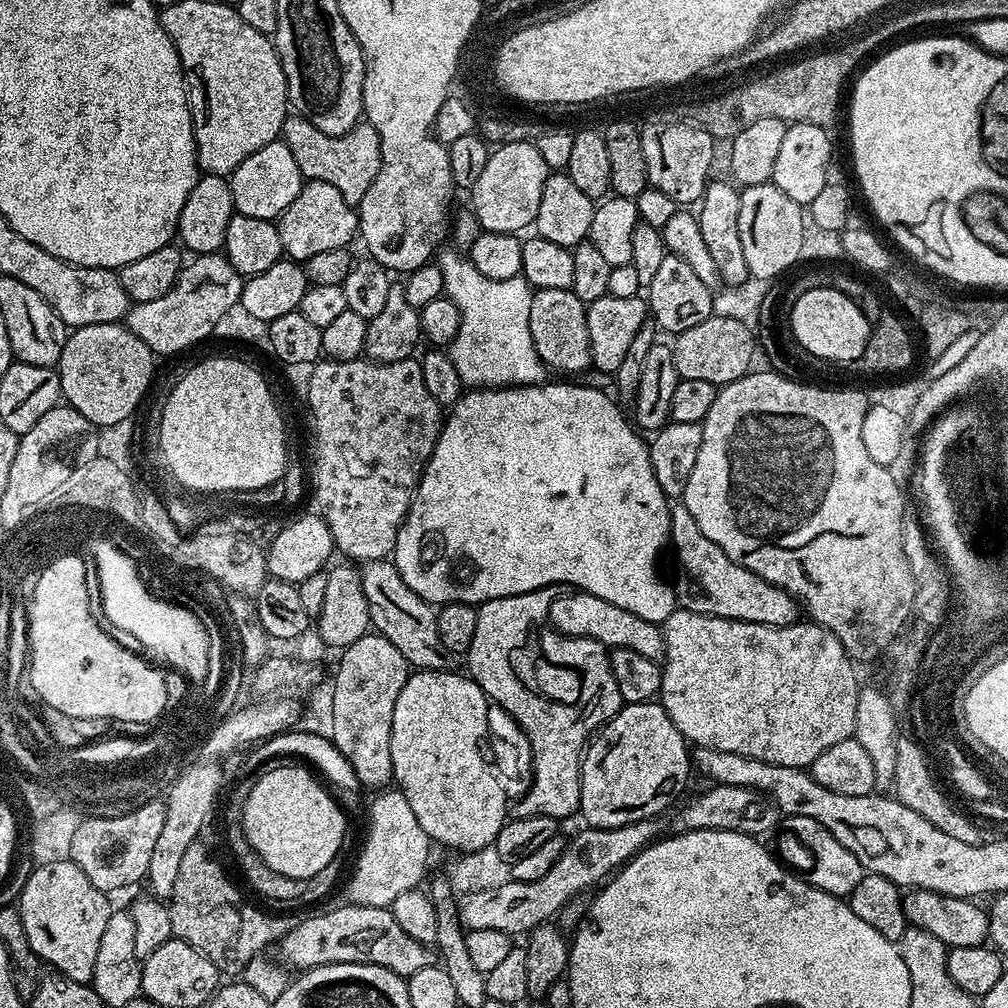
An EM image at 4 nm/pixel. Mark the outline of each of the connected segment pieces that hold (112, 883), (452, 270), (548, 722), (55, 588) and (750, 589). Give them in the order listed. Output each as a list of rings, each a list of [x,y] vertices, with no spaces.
[[[157,798],[134,812],[124,812],[114,818],[89,816],[81,819],[80,825],[74,830],[74,851],[68,855],[69,859],[105,894],[113,894],[139,879],[141,881],[149,870],[150,857],[158,836],[162,834],[166,812],[165,801]]]
[[[444,246],[437,251],[434,263],[442,270],[444,295],[458,306],[460,325],[458,334],[450,345],[450,355],[458,369],[458,378],[469,388],[520,388],[523,384],[542,384],[549,379],[549,369],[545,368],[538,350],[534,350],[534,338],[530,338],[530,302],[534,291],[522,274],[514,278],[486,278],[478,271],[478,266],[461,249]]]
[[[555,587],[539,588],[538,590],[530,590],[526,594],[514,594],[506,598],[494,598],[488,600],[485,604],[476,608],[477,626],[474,631],[473,641],[466,653],[468,659],[467,675],[475,680],[477,686],[482,689],[485,696],[491,703],[497,704],[520,725],[526,738],[529,740],[530,750],[533,758],[532,785],[526,790],[524,796],[511,805],[510,812],[515,818],[530,818],[531,816],[545,816],[546,818],[554,818],[557,822],[564,822],[567,816],[576,816],[580,811],[580,761],[583,757],[585,747],[590,737],[597,731],[598,726],[612,719],[622,707],[620,691],[618,690],[618,682],[614,682],[614,674],[612,667],[608,661],[610,655],[609,649],[605,648],[594,638],[582,638],[581,636],[564,636],[557,632],[551,624],[548,623],[548,611],[550,606],[555,602],[558,592]]]
[[[80,560],[52,563],[42,586],[36,588],[36,609],[32,619],[32,677],[42,702],[53,713],[70,714],[70,718],[122,714],[126,720],[148,720],[148,716],[156,716],[156,712],[160,712],[160,704],[163,703],[164,685],[160,684],[156,672],[148,672],[148,668],[142,670],[131,655],[118,654],[108,639],[101,638],[100,628],[92,624],[88,604],[84,604],[84,568],[80,568]]]
[[[682,502],[673,503],[671,509],[668,538],[670,552],[676,555],[676,572],[680,575],[674,580],[679,607],[707,616],[769,624],[775,628],[797,623],[801,619],[801,605],[790,593],[726,558],[726,554],[722,554],[722,550],[718,550],[718,546],[714,546],[702,530],[698,530],[698,522],[690,518],[690,510],[686,510]]]

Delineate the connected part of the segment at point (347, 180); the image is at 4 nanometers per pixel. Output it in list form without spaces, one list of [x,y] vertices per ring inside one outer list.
[[[289,114],[284,119],[284,131],[282,139],[286,146],[290,146],[290,154],[294,154],[294,162],[298,162],[298,170],[305,178],[305,181],[317,180],[318,182],[330,182],[330,186],[338,189],[338,194],[346,198],[346,202],[353,206],[358,206],[362,198],[366,198],[366,190],[370,190],[370,182],[380,169],[380,139],[378,130],[367,122],[361,122],[353,126],[346,134],[341,136],[331,136],[322,134],[306,117],[299,114]]]

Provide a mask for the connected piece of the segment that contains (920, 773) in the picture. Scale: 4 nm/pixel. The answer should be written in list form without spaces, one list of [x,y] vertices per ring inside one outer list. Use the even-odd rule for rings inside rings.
[[[901,735],[897,742],[897,762],[894,765],[891,783],[891,787],[896,788],[895,799],[910,806],[910,810],[914,810],[914,814],[922,814],[922,818],[926,818],[926,822],[934,822],[934,826],[938,826],[938,830],[942,830],[945,834],[950,834],[950,838],[958,838],[959,841],[970,844],[981,843],[982,836],[976,829],[977,821],[971,815],[963,816],[948,801],[947,794],[936,785],[936,780],[932,777],[931,770],[928,769],[929,757],[926,755],[925,749],[911,735],[908,736]]]

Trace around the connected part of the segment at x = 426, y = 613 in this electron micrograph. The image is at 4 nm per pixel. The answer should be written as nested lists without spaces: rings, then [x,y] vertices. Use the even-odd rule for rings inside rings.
[[[369,560],[359,569],[362,594],[366,594],[366,606],[371,627],[384,636],[406,658],[406,662],[416,670],[443,672],[449,667],[450,653],[439,638],[436,625],[437,609],[427,604],[398,574],[395,563],[388,560]]]

